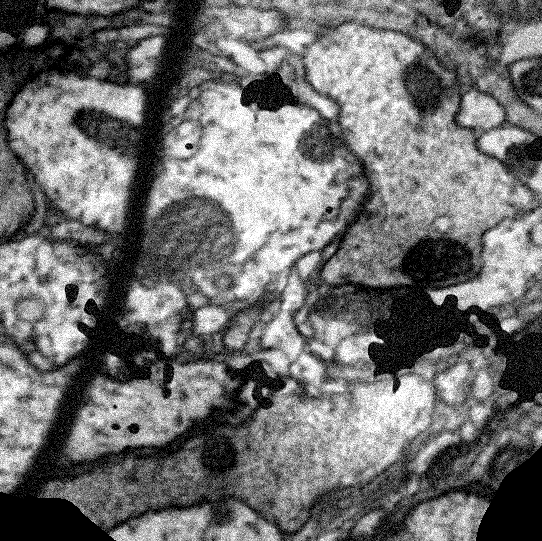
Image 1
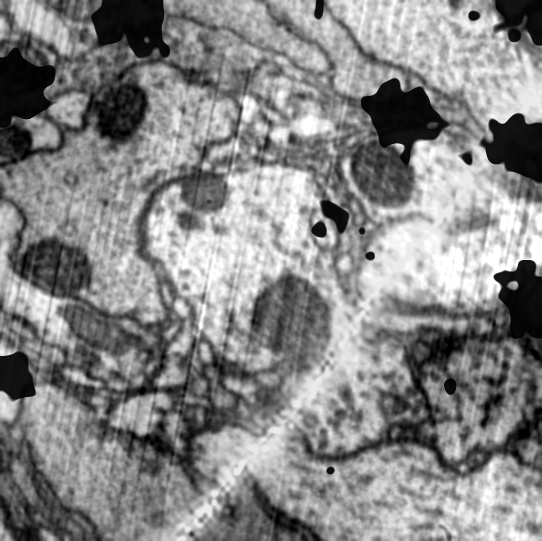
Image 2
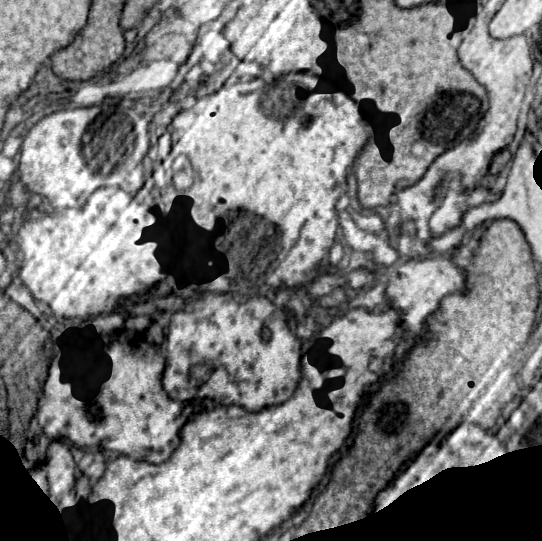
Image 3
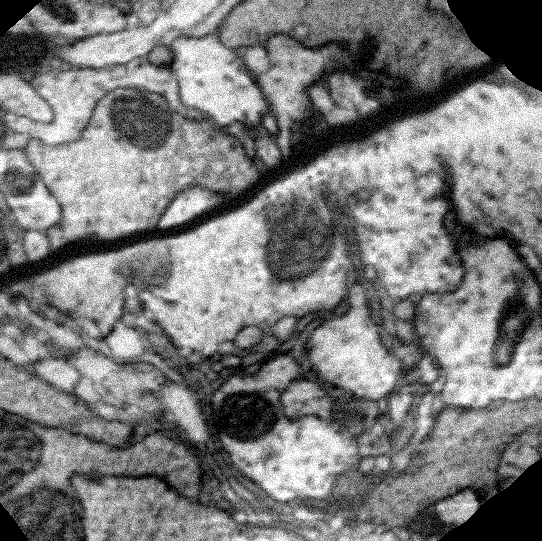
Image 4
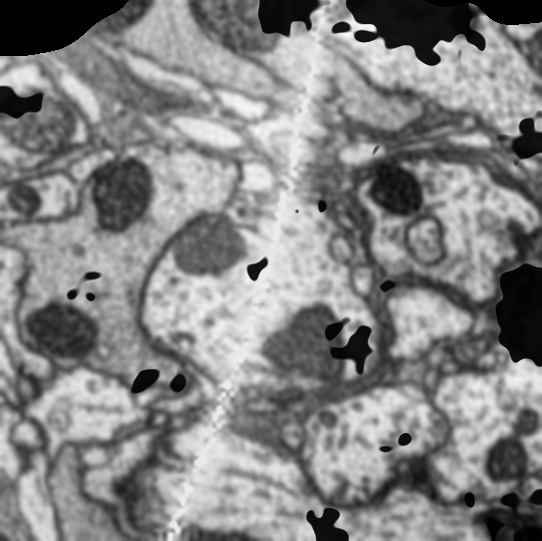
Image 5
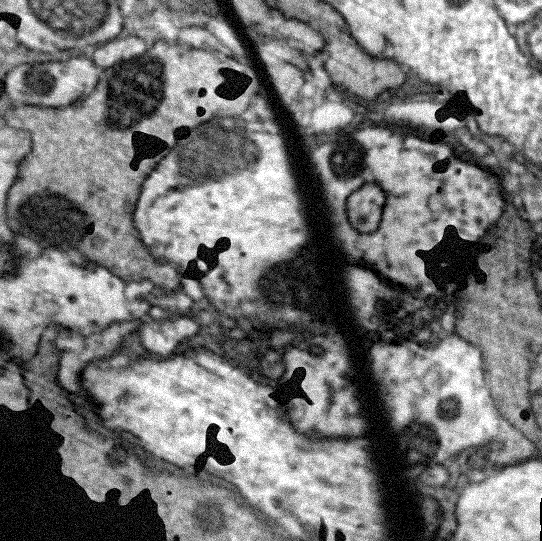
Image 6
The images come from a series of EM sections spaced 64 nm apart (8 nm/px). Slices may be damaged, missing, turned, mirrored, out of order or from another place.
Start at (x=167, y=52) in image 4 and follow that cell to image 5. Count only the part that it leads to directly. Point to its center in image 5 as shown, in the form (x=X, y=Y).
(x=26, y=390)

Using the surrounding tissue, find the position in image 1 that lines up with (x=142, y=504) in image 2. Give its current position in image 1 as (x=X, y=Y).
(x=292, y=466)

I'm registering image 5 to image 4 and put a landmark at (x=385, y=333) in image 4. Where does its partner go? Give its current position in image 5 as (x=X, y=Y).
(x=435, y=350)

